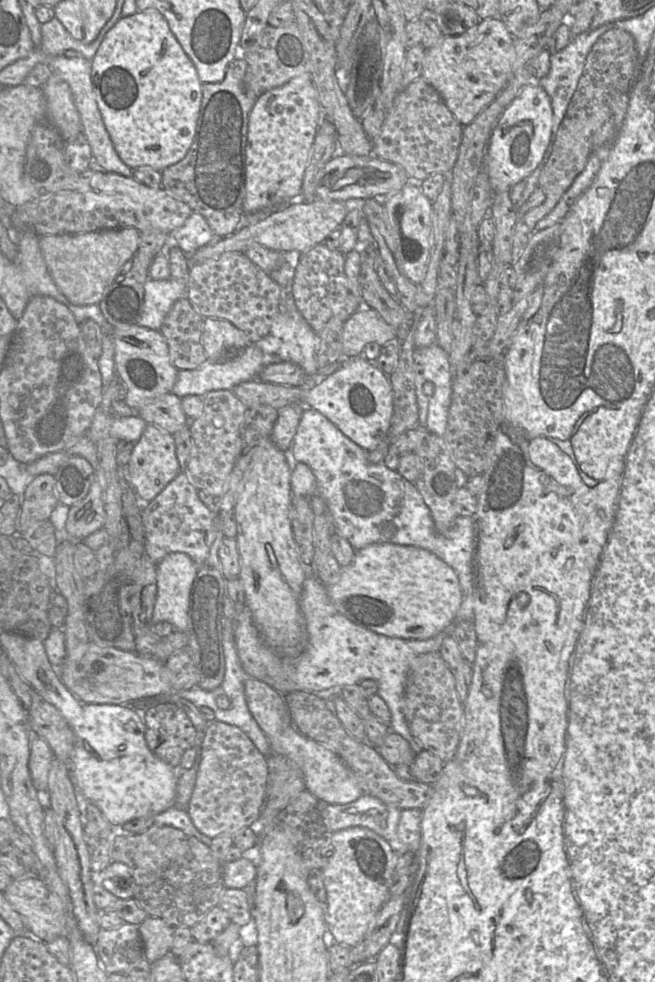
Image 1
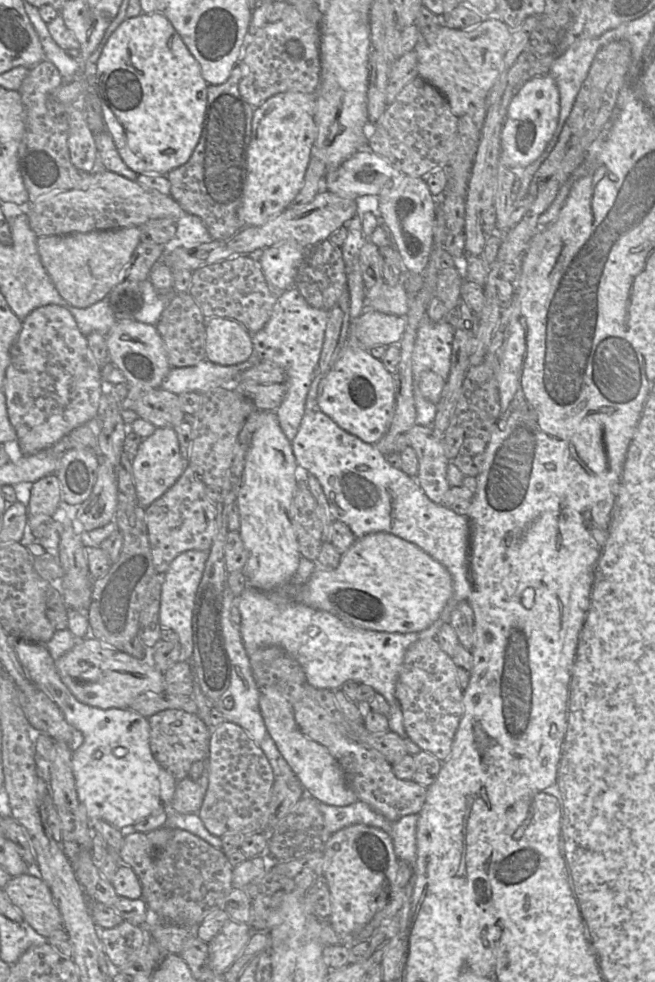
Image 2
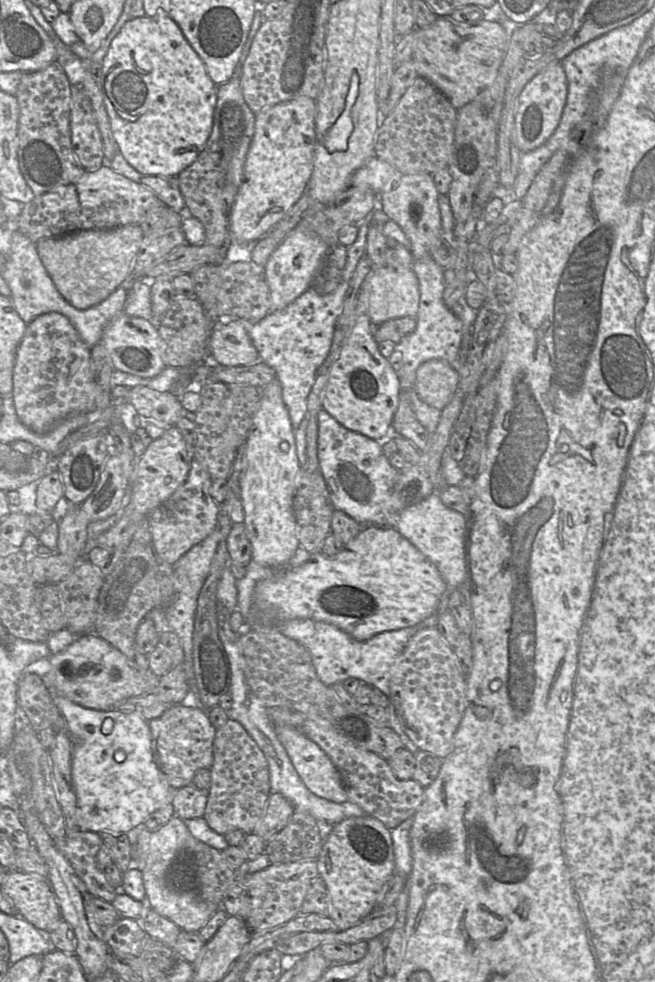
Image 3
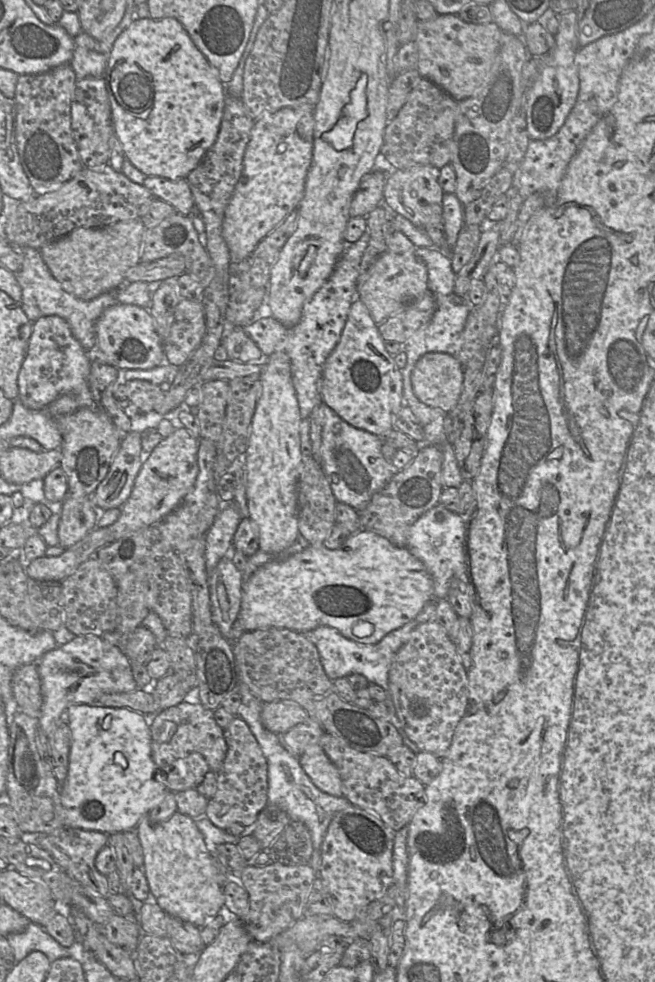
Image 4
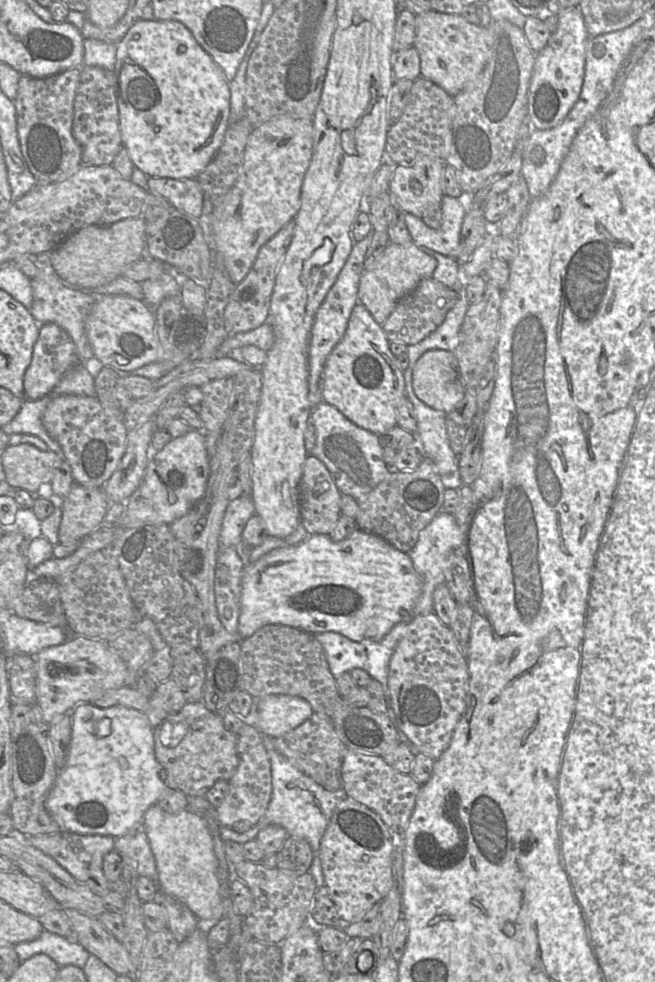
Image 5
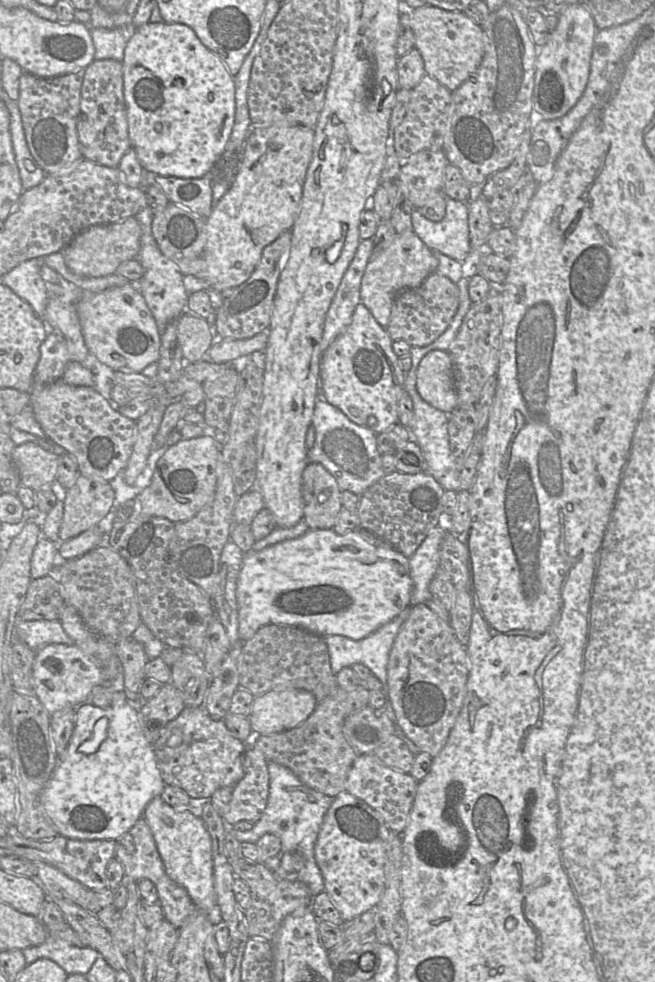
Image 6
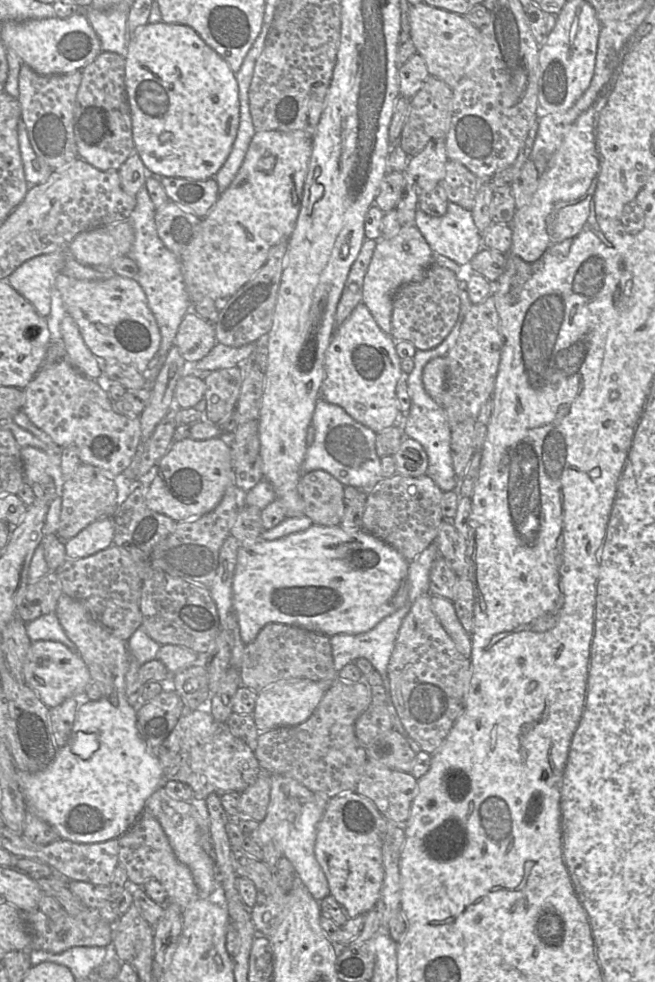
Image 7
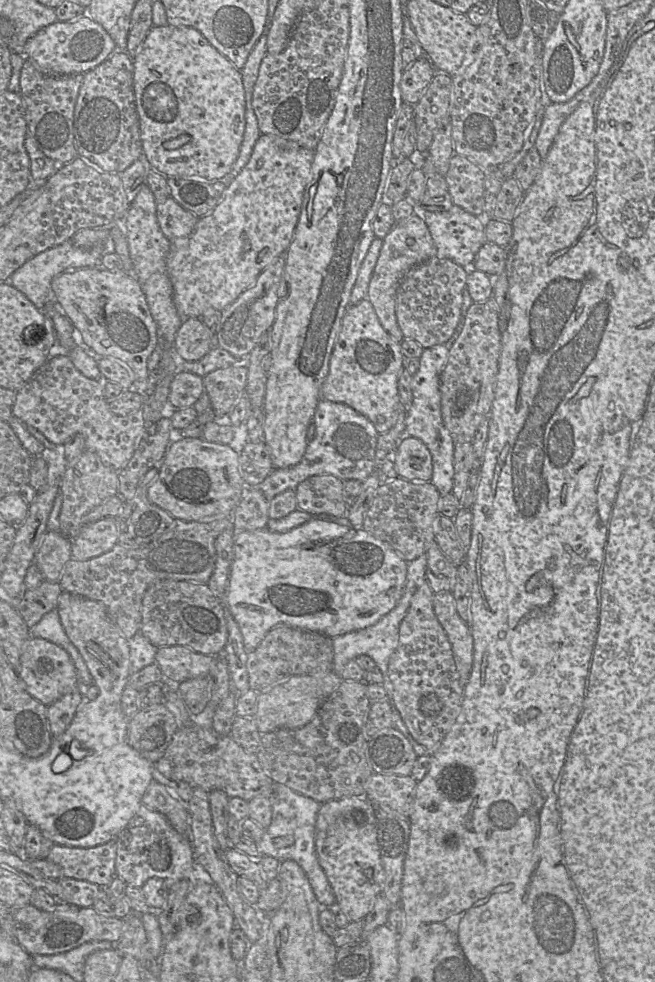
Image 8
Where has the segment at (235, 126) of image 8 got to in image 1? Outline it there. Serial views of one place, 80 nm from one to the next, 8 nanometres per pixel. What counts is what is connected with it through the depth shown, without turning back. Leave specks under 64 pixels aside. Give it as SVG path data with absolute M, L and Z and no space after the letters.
M155 9L120 18L106 33L91 61L91 80L104 125L121 160L131 169L152 167L162 171L181 161L196 133L202 101L202 83L193 62Z

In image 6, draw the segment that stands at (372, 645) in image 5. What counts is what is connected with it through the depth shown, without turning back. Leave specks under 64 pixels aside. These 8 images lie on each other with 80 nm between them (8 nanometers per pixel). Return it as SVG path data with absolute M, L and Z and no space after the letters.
M404 609L394 619L361 640L342 635L326 636L332 672L336 675L345 667L361 663L372 671L382 685L388 685L390 651L402 624L410 614L410 609Z

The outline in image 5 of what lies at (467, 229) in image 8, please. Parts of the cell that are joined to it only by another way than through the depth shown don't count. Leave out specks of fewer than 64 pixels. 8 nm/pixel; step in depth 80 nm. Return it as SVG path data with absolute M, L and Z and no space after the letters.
M463 194L460 198L443 195L441 200L442 225L439 229L429 228L421 218L405 213L404 219L412 241L421 249L430 249L442 255L456 259L460 253L460 232L468 205Z

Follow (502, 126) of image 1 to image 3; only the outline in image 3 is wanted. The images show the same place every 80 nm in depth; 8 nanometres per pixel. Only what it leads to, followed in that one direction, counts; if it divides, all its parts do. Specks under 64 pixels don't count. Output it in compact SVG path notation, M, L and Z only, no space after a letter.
M561 61L550 63L524 87L515 113L515 144L522 153L535 150L553 135L560 123L567 94L568 82Z

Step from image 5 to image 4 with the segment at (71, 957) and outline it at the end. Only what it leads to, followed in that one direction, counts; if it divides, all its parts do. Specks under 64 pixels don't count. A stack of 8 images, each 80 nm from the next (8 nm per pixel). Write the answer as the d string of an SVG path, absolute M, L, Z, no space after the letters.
M30 922L22 932L8 934L6 939L14 952L16 963L33 951L44 953L50 962L66 957L73 957L80 961L82 954L91 954L86 952L79 942L71 948L63 947L42 926L33 922Z

